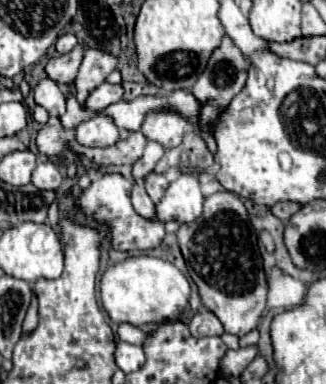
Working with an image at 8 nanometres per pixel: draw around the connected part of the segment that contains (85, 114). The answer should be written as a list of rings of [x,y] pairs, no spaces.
[[[72,94],[67,96],[66,105],[66,112],[61,116],[61,124],[63,124],[65,130],[79,126],[79,122],[83,122],[83,120],[87,120],[89,116],[95,114],[95,112],[91,112],[91,110],[83,110],[83,108],[79,106],[76,96]]]

